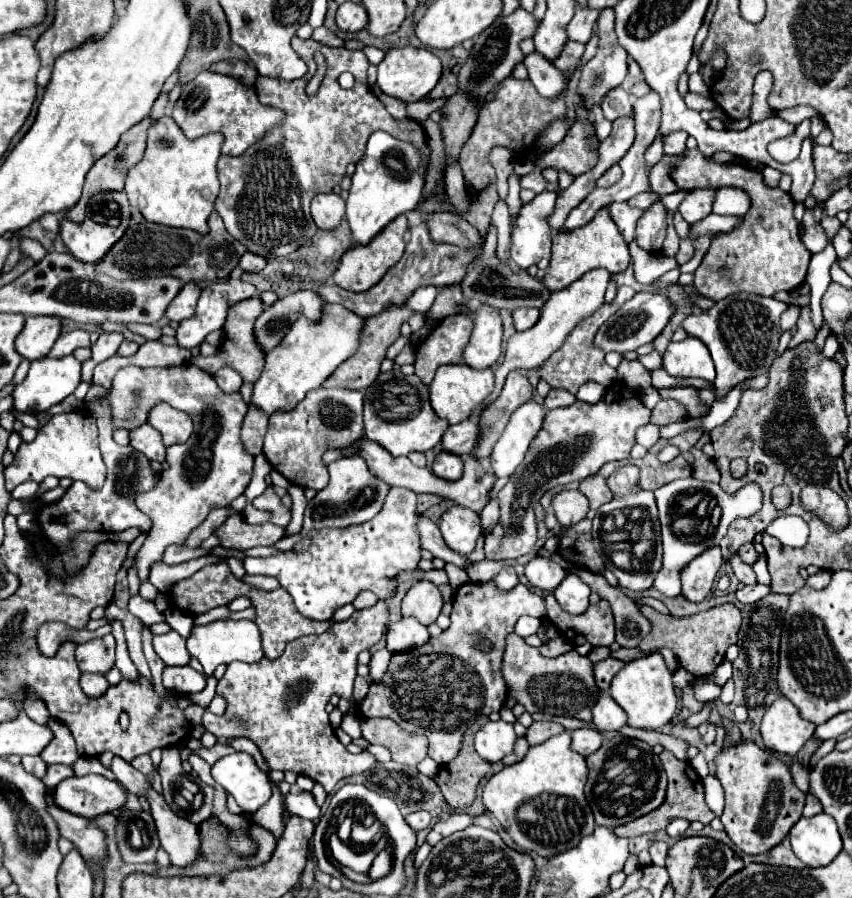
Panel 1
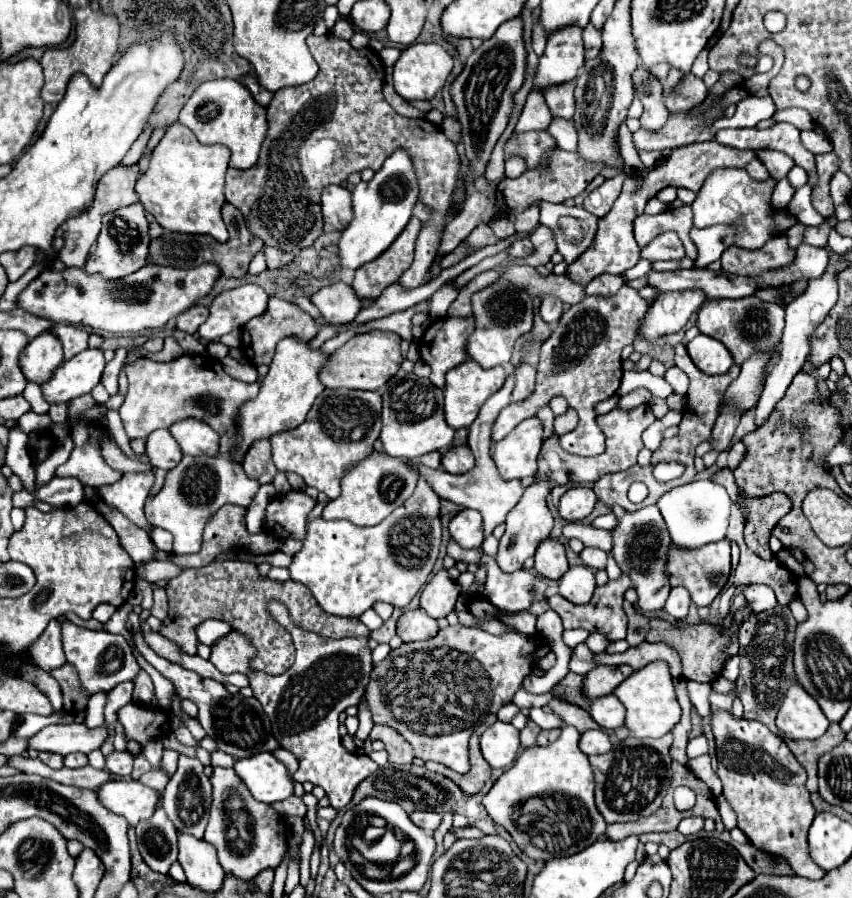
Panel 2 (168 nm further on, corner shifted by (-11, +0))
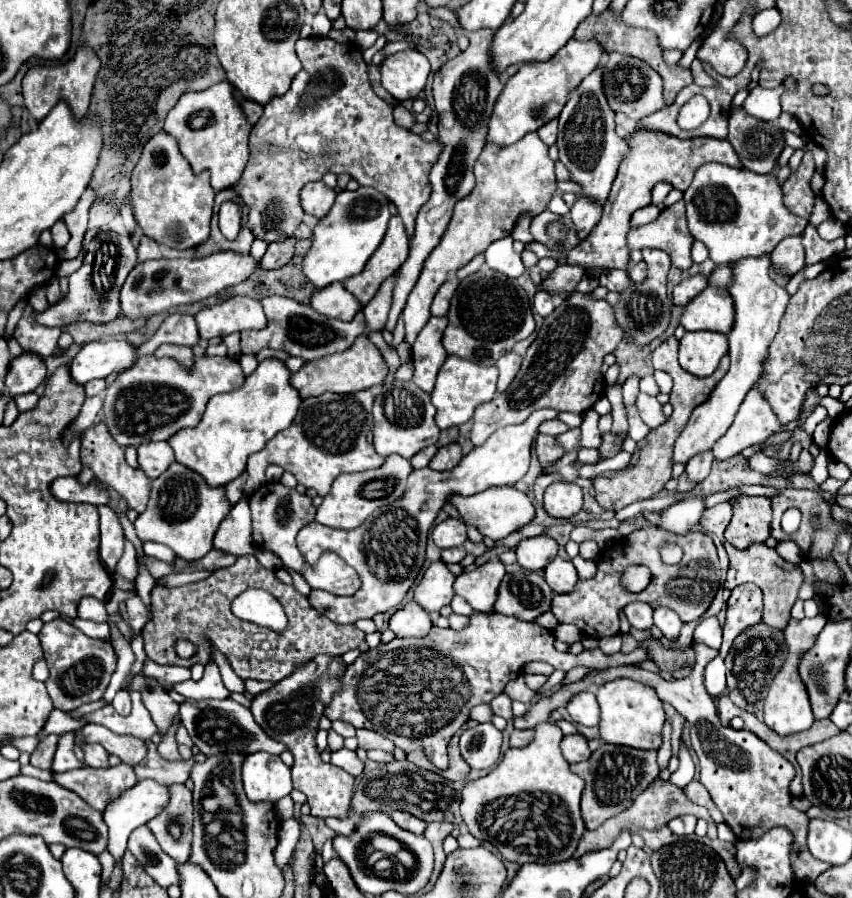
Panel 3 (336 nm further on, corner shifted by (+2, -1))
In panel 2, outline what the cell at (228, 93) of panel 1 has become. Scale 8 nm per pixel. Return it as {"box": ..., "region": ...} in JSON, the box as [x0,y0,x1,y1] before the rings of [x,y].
{"box":[178,78,268,170],"region":[[[216,78],[208,80],[196,88],[190,100],[180,110],[178,118],[184,126],[188,126],[200,144],[224,144],[232,152],[230,166],[246,170],[258,160],[260,144],[268,132],[266,108],[262,108],[252,96],[250,90],[234,78]]]}

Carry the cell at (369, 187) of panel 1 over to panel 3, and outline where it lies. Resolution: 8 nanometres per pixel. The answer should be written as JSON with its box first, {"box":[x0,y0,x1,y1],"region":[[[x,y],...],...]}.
{"box":[301,187,391,289],"region":[[[361,187],[357,191],[343,189],[337,195],[333,209],[323,219],[319,219],[313,229],[311,247],[301,263],[305,279],[315,289],[323,289],[335,281],[345,281],[347,277],[359,275],[369,257],[381,245],[389,217],[391,213],[387,209],[387,197],[379,191],[373,191],[369,187]]]}

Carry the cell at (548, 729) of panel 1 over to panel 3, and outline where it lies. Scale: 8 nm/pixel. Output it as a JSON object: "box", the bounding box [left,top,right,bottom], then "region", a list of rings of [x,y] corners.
{"box":[509,729,533,747],"region":[[[529,729],[529,731],[513,731],[511,733],[511,741],[509,741],[509,745],[511,747],[525,747],[525,745],[529,745],[531,743],[531,739],[533,739],[533,729]]]}

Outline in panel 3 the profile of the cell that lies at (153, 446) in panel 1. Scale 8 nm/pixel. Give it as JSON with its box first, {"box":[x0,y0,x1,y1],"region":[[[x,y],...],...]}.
{"box":[137,441,175,479],"region":[[[165,441],[143,443],[137,447],[137,453],[139,453],[139,467],[145,471],[149,479],[157,479],[175,461],[173,449]]]}

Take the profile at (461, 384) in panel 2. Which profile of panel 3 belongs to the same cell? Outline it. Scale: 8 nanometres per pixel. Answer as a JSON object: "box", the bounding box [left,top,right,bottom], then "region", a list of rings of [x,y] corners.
{"box":[431,355,497,429],"region":[[[449,355],[439,369],[437,383],[431,393],[433,405],[437,407],[435,421],[437,421],[439,429],[463,425],[465,421],[469,421],[473,417],[475,407],[493,399],[495,393],[497,393],[497,369],[495,367],[481,367],[473,361],[465,361],[457,355]]]}

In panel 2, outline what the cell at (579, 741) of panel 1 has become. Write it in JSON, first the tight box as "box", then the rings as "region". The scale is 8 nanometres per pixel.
{"box":[580,730,612,754],"region":[[[586,730],[580,736],[580,750],[584,754],[604,754],[612,748],[610,736],[604,730]]]}

